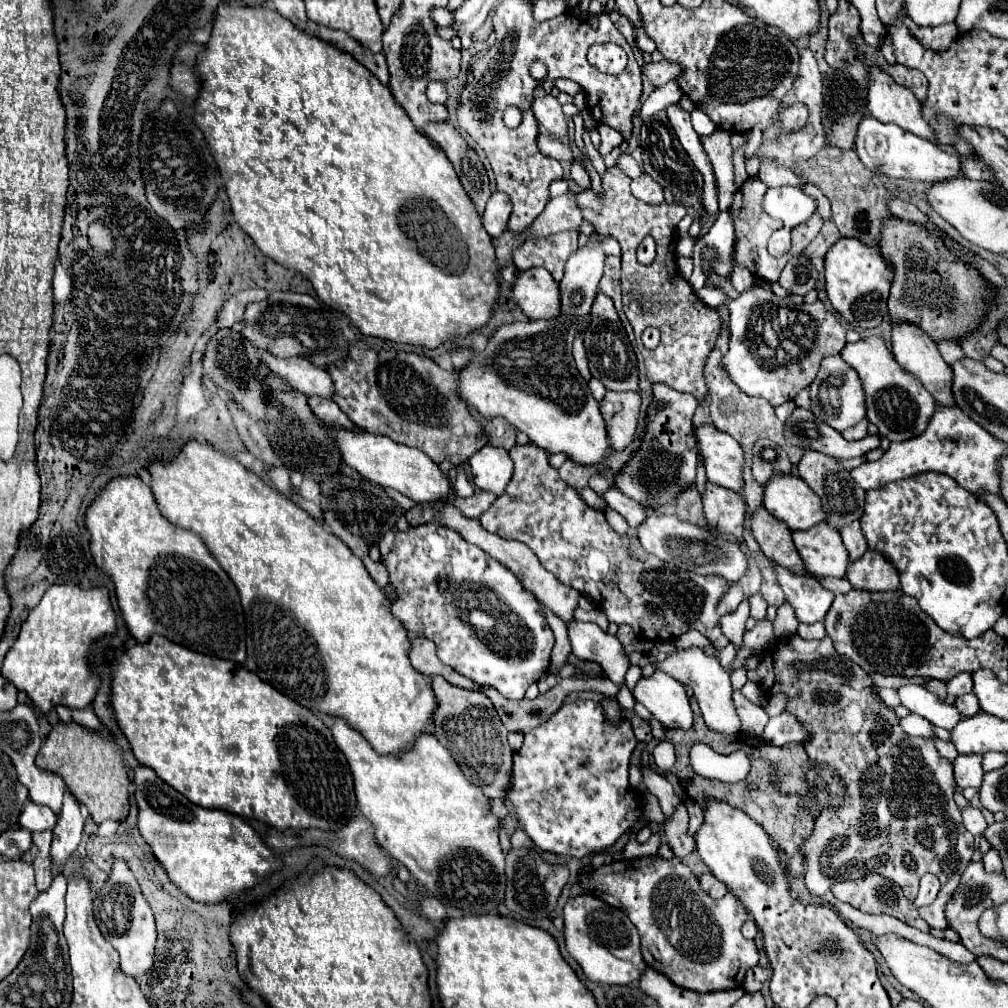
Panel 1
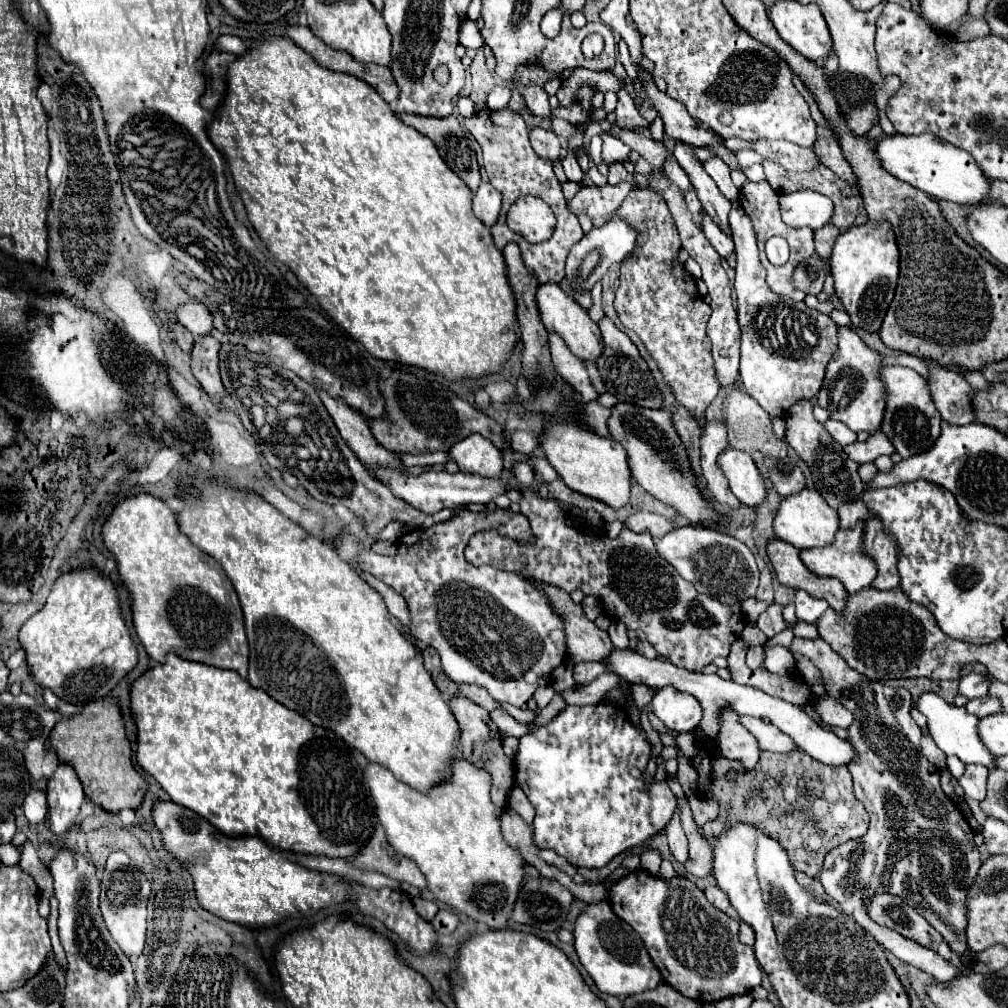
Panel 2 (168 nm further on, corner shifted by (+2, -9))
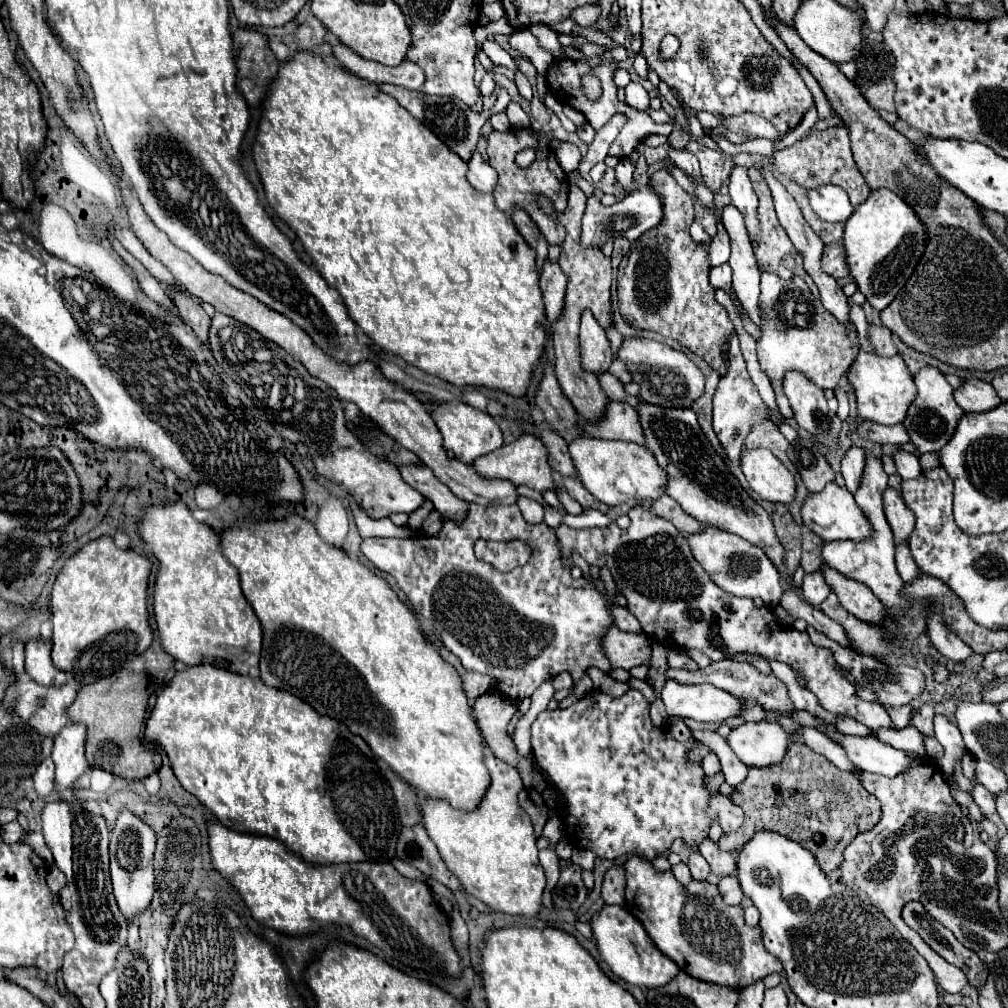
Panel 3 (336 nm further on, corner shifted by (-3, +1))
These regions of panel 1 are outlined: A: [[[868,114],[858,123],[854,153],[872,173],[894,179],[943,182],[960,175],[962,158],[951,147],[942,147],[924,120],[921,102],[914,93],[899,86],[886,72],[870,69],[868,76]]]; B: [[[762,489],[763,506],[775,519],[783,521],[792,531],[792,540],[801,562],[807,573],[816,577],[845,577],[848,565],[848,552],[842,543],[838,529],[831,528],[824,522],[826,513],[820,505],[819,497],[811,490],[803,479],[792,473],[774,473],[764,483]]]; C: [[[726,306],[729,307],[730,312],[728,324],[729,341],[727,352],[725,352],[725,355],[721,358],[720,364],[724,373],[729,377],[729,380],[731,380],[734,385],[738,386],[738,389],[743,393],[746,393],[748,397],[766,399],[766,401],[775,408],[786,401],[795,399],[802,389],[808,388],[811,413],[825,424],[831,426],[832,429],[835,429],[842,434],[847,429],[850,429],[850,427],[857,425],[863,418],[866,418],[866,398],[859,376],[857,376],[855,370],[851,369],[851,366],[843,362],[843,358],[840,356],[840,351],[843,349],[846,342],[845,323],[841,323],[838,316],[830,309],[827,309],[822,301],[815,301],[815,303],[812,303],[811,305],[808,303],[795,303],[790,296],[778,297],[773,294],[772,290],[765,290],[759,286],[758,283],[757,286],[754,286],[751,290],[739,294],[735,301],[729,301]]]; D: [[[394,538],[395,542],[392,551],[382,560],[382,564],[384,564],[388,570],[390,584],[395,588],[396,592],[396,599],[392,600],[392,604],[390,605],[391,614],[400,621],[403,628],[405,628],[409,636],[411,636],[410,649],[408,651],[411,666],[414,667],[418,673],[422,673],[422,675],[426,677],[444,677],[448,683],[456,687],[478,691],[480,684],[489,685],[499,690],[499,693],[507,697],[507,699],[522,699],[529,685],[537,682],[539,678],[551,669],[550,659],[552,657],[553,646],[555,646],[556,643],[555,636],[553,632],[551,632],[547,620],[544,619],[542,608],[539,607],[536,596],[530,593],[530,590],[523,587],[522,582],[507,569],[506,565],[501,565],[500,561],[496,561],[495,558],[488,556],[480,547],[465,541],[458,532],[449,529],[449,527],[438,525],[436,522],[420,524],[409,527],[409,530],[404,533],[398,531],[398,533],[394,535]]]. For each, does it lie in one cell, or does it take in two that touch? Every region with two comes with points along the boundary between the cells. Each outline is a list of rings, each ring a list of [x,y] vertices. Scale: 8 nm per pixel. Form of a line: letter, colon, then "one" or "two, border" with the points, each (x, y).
A: two, border (868, 114), (882, 122), (898, 124), (907, 131), (940, 145)
B: two, border (823, 522), (819, 522), (805, 530), (794, 530), (792, 532)
C: two, border (839, 355), (827, 356), (819, 364), (814, 378), (807, 387)
D: two, border (410, 635), (425, 636), (434, 645), (437, 657), (444, 664), (479, 684)

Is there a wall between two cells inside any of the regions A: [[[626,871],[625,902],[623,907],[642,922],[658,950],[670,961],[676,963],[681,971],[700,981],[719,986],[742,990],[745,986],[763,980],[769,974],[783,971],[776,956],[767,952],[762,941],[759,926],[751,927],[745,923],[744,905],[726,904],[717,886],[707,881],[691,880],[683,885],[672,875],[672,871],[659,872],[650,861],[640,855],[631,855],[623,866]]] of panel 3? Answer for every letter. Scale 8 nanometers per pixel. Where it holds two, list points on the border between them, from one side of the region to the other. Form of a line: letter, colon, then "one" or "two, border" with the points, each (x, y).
A: one

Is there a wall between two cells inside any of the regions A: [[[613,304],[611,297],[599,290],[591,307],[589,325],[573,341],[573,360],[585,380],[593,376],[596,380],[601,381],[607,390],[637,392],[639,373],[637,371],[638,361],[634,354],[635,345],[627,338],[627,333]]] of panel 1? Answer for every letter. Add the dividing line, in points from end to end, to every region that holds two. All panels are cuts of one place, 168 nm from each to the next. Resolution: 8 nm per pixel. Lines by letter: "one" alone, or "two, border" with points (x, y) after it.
A: two, border (581, 335), (588, 369), (592, 375)

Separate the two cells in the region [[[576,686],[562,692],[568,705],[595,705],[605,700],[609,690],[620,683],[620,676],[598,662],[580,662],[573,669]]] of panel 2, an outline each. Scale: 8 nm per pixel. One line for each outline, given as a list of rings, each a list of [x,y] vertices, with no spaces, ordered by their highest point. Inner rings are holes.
[[[580,662],[573,669],[573,679],[576,685],[586,686],[593,682],[599,674],[603,674],[606,667],[598,662]]]
[[[605,671],[603,674],[599,674],[590,684],[586,686],[576,685],[571,689],[564,690],[562,695],[568,705],[595,705],[605,700],[609,690],[619,683],[620,676],[611,671]]]

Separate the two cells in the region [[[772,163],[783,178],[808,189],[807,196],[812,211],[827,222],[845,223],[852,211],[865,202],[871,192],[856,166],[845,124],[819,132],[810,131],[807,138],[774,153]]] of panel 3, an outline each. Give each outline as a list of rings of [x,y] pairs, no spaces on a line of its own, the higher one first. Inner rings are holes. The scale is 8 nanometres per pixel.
[[[845,124],[832,126],[822,131],[810,131],[807,138],[802,138],[781,152],[774,153],[772,163],[783,178],[793,180],[798,186],[817,189],[823,185],[836,185],[847,192],[852,208],[858,208],[867,200],[871,192],[868,183],[858,170],[851,149],[849,131]]]
[[[827,184],[817,189],[808,189],[807,196],[812,211],[827,222],[845,223],[855,210],[847,192],[836,185]]]

